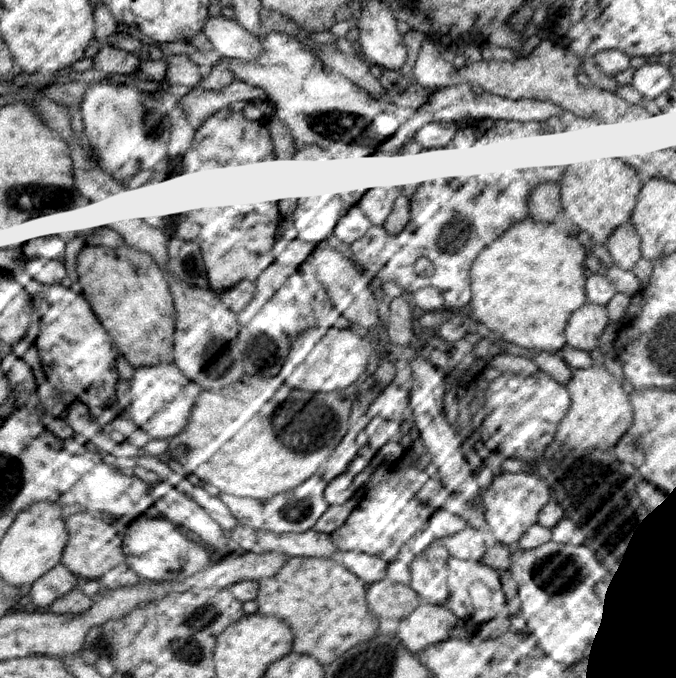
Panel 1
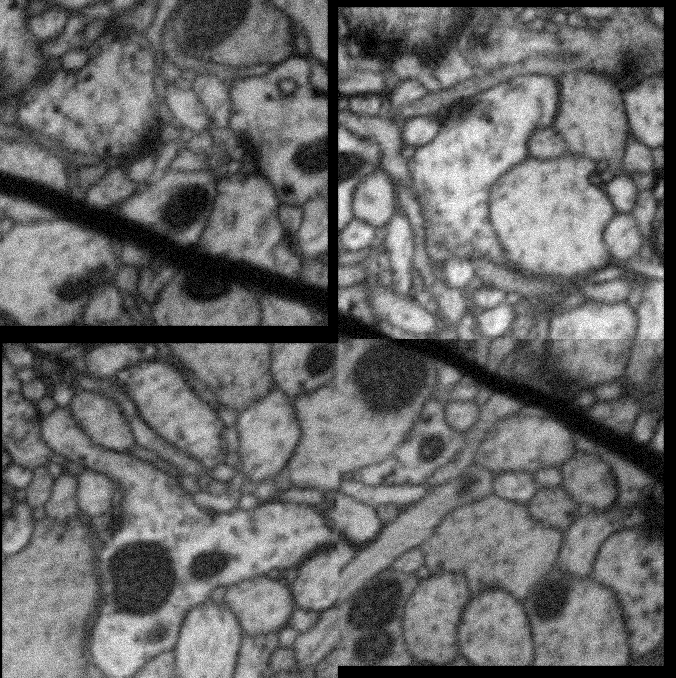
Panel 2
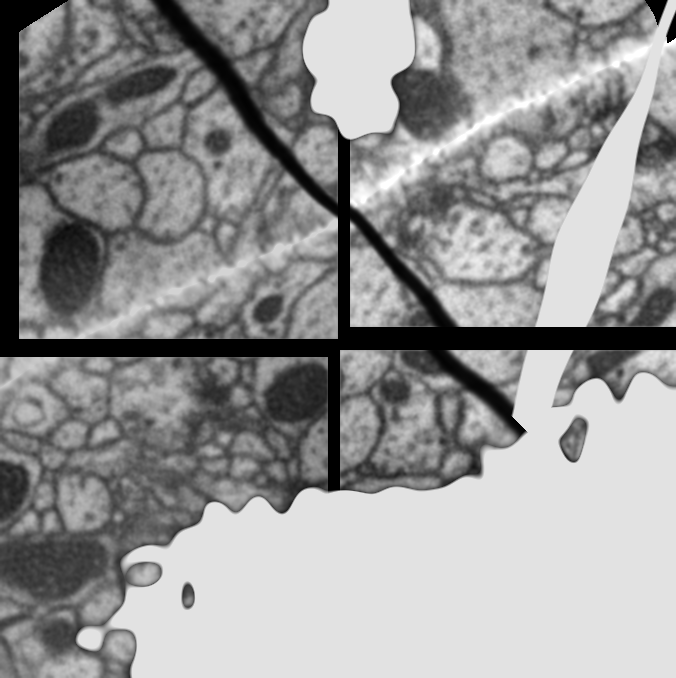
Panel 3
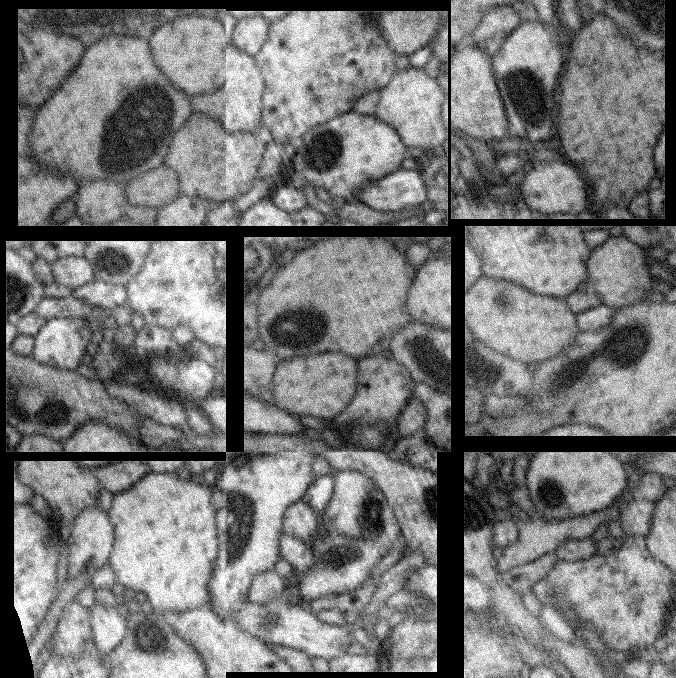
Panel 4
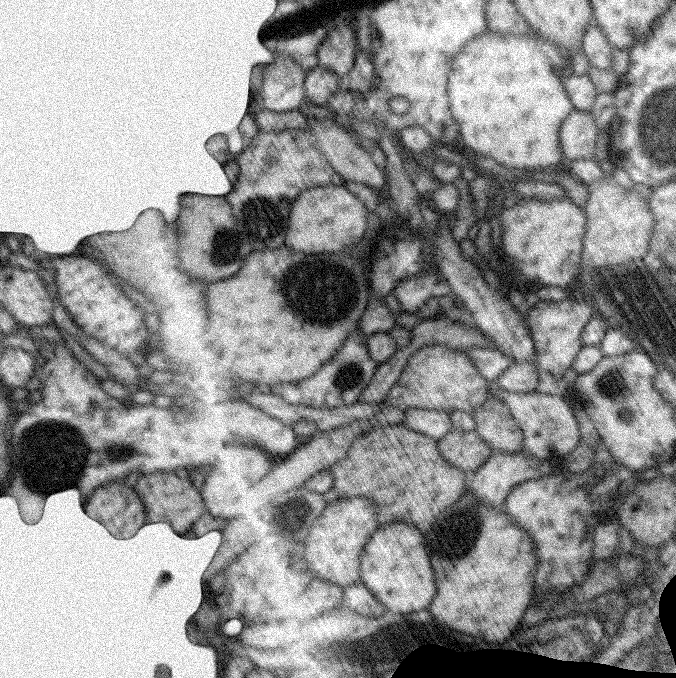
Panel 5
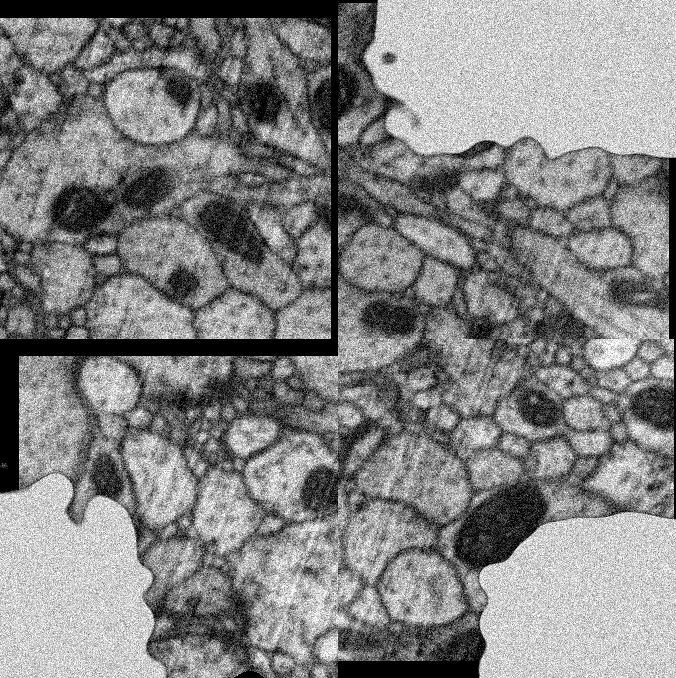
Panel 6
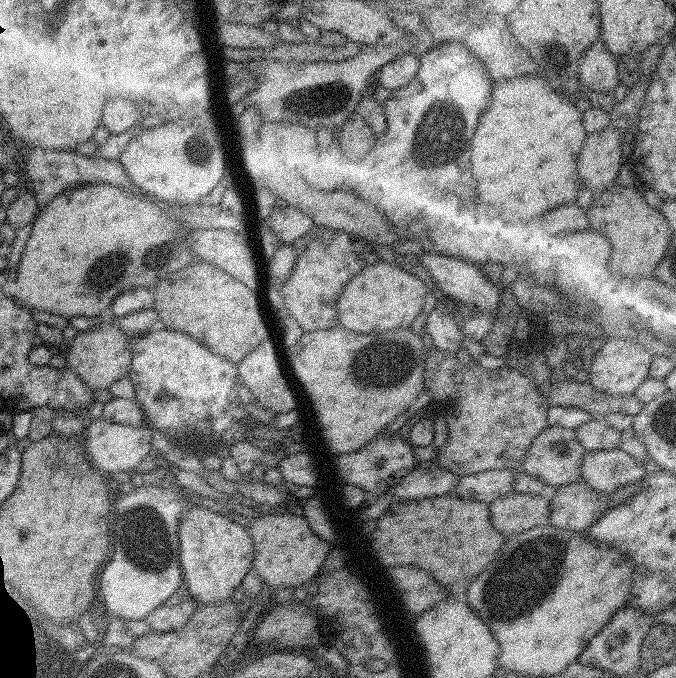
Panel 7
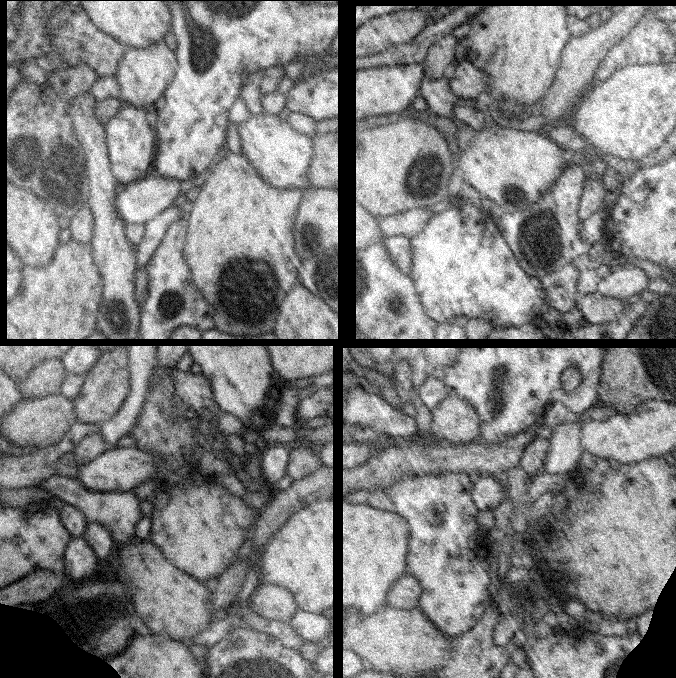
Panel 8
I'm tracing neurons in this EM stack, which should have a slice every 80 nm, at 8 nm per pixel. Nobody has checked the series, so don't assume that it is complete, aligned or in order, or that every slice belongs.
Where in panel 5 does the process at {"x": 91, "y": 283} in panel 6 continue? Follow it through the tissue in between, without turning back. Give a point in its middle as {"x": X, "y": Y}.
{"x": 22, "y": 293}

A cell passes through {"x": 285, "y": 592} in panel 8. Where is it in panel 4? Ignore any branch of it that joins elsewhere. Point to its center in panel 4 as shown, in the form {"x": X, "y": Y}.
{"x": 90, "y": 542}

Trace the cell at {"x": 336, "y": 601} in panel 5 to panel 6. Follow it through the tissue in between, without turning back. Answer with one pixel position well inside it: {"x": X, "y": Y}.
{"x": 343, "y": 589}

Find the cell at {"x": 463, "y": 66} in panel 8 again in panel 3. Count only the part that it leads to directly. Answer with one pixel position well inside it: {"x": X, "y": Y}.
{"x": 615, "y": 301}

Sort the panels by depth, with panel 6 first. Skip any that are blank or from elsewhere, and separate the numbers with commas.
6, 4, 7, 3, 1, 5, 2, 8

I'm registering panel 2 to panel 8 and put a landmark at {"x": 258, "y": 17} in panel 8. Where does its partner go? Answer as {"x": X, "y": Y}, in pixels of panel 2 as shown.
{"x": 151, "y": 535}

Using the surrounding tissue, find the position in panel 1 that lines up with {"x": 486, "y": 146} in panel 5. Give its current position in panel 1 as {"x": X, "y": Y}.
{"x": 494, "y": 319}

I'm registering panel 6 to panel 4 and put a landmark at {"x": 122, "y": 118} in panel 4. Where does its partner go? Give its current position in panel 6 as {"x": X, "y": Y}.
{"x": 507, "y": 544}

